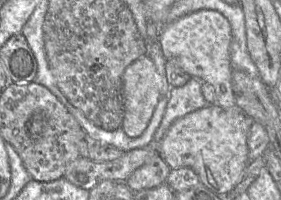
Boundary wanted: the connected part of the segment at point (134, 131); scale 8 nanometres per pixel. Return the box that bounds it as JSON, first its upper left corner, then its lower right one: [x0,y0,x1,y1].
[121,55,161,137]

